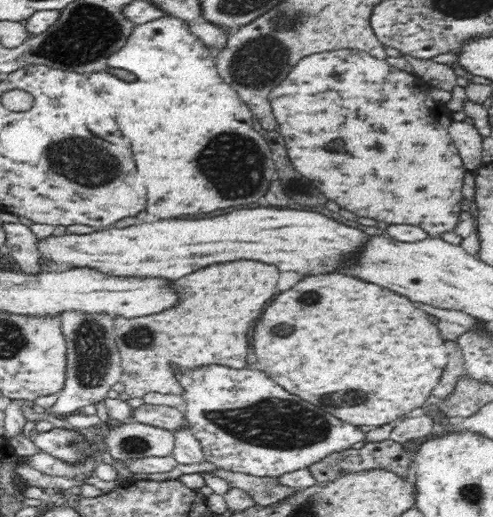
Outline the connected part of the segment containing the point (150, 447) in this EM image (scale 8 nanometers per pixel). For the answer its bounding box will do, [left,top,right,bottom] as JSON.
[104,422,174,460]

